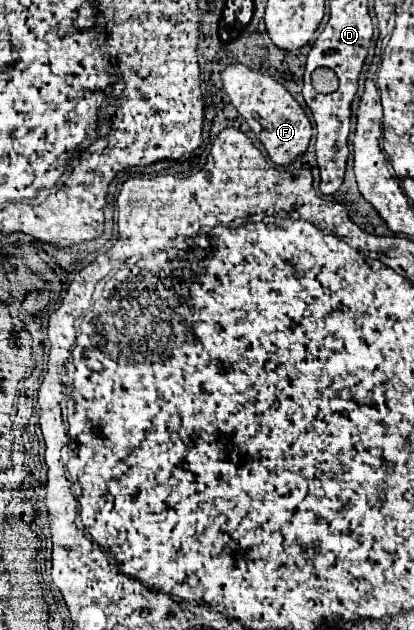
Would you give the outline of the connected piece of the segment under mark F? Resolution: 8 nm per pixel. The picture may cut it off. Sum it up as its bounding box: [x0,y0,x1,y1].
[220,63,312,165]

